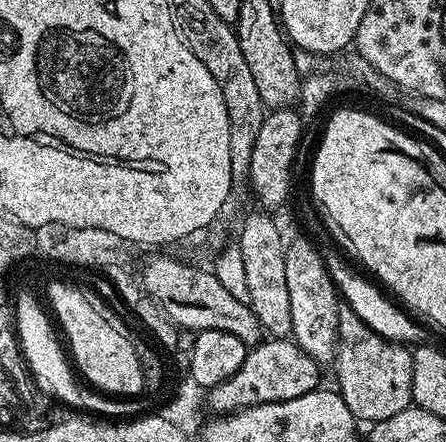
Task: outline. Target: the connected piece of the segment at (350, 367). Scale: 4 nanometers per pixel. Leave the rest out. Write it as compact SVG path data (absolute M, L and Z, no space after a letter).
M342 305L338 309L339 328L337 329L337 352L333 356L332 369L337 369L336 389L341 398L351 408L351 416L361 424L372 424L387 420L387 416L395 416L403 412L408 406L413 405L413 393L411 392L411 368L413 367L413 350L408 345L398 342L389 342L381 335L367 326L352 311L352 308Z

